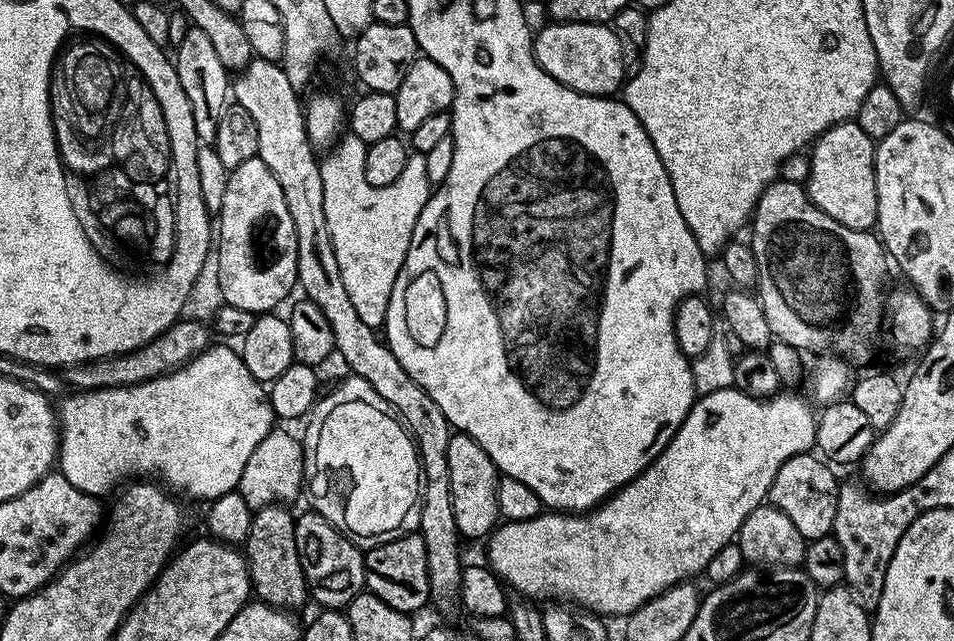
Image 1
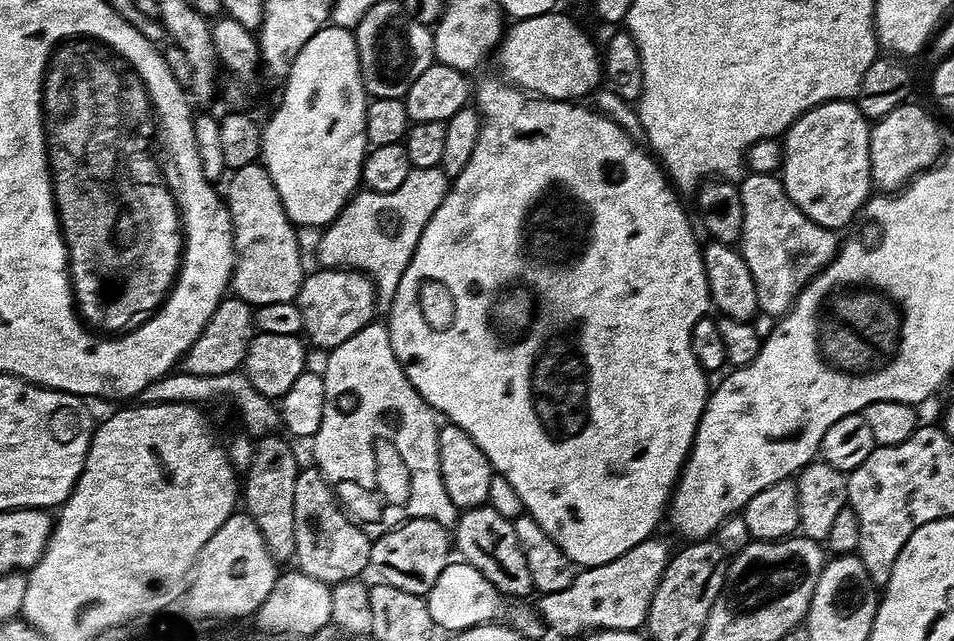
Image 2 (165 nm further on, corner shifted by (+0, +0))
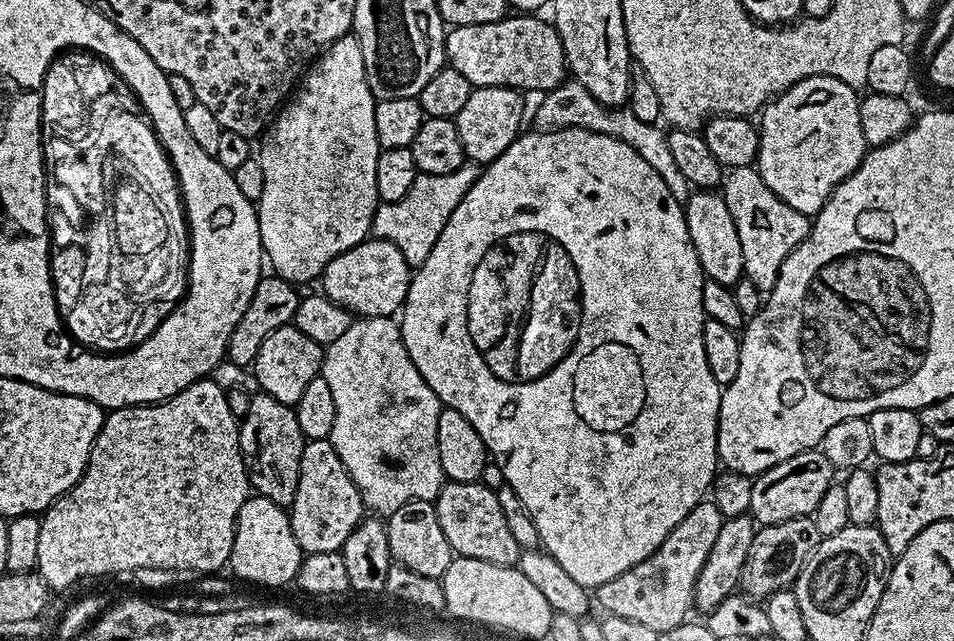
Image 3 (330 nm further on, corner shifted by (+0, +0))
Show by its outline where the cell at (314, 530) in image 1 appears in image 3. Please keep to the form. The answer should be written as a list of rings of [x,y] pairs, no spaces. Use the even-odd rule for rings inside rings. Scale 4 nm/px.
[[[331,439],[307,441],[302,450],[302,466],[298,478],[298,490],[290,506],[294,538],[304,553],[326,554],[339,552],[350,534],[365,519],[364,499],[358,494],[358,486],[350,478],[338,450]]]

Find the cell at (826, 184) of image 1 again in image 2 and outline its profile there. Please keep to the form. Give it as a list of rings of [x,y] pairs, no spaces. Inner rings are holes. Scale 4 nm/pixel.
[[[827,100],[806,110],[782,137],[784,192],[814,223],[841,230],[868,203],[873,191],[869,121],[852,100]]]

